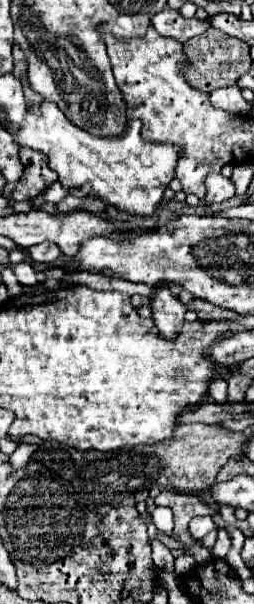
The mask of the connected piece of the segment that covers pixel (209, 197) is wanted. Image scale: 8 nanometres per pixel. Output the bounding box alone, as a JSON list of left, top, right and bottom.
[205,173,235,203]

